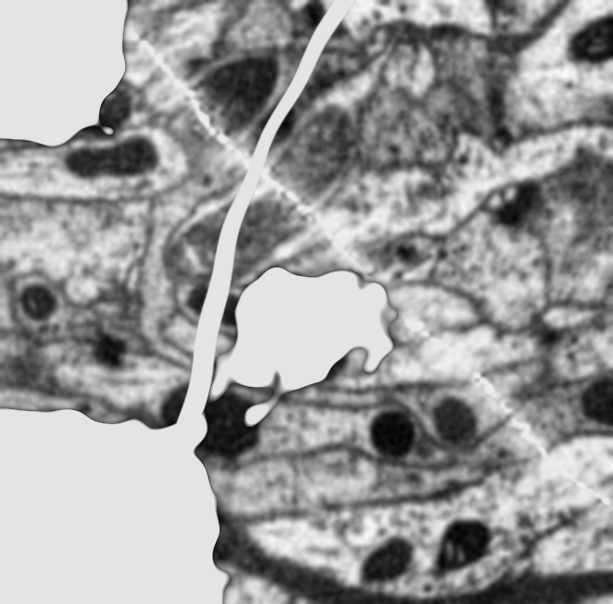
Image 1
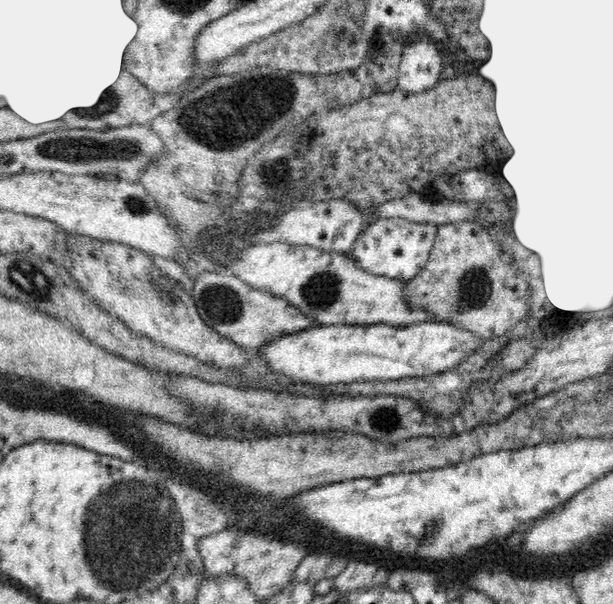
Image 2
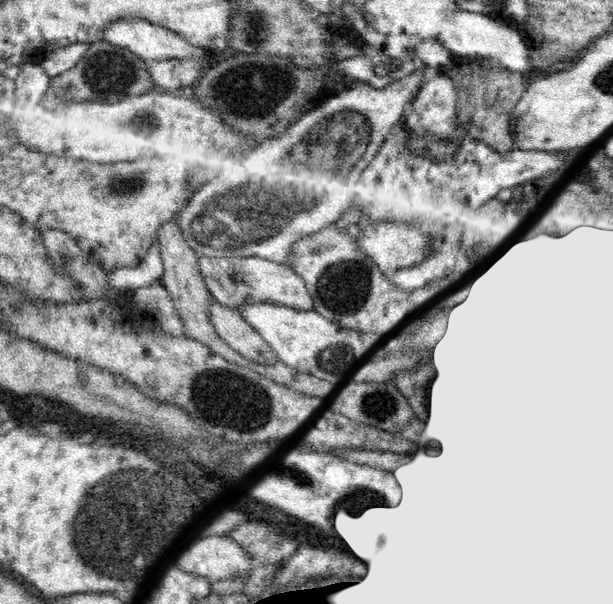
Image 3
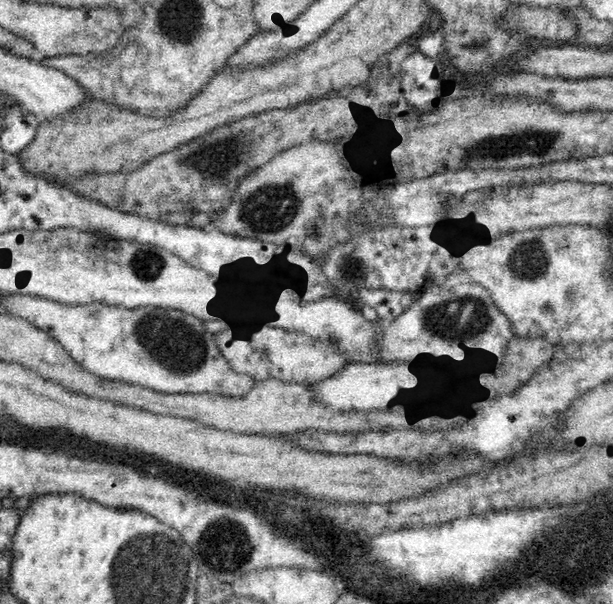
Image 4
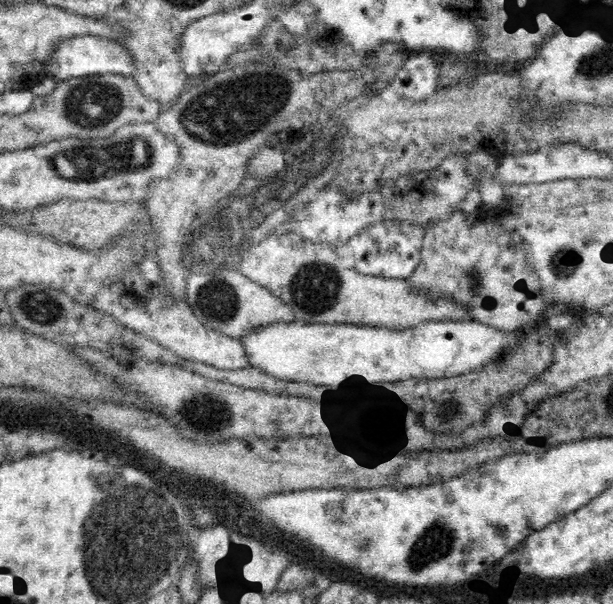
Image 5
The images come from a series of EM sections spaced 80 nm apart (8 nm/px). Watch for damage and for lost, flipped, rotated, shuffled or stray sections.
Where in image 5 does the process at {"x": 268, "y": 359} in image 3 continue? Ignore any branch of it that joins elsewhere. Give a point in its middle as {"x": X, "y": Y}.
{"x": 139, "y": 306}

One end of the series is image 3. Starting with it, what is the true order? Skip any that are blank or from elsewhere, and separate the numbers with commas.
3, 1, 5, 2, 4

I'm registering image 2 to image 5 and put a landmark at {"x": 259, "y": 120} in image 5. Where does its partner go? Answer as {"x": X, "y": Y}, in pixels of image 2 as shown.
{"x": 263, "y": 125}

